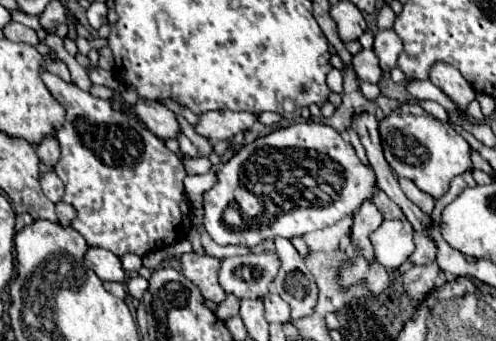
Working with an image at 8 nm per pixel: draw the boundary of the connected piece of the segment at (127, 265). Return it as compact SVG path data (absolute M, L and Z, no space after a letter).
M127 253L121 257L121 263L123 263L123 269L127 273L135 273L141 269L141 257L139 255L133 255L133 253Z

